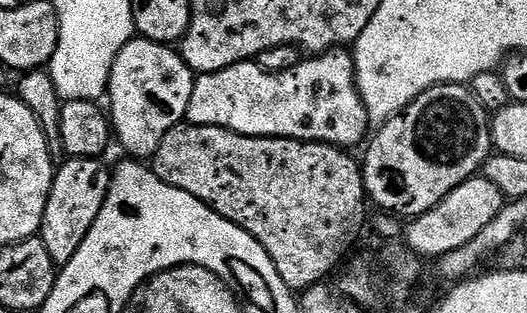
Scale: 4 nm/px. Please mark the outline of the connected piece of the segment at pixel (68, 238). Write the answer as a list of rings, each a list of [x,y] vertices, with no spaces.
[[[72,157],[64,160],[55,170],[55,182],[45,211],[41,239],[56,266],[67,265],[69,259],[77,255],[81,243],[89,235],[97,217],[101,215],[113,176],[112,170],[106,169],[103,163],[97,157]]]

